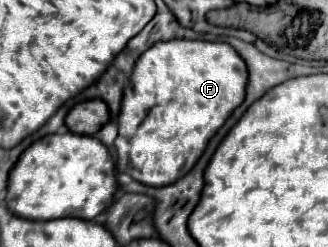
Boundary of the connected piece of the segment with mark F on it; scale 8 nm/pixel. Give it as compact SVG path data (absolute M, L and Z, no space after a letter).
M204 40L156 42L136 60L130 82L124 88L118 114L118 136L114 140L116 168L146 186L168 186L176 182L202 156L208 140L226 122L232 110L242 104L244 88L246 64L242 64L242 58L238 58L232 46Z

